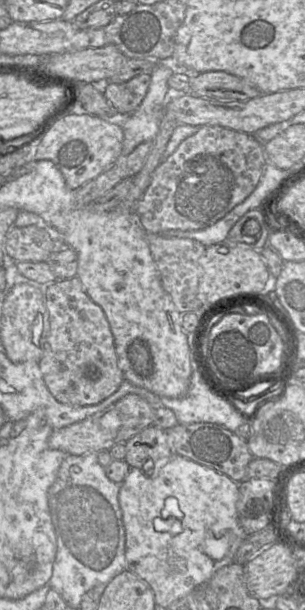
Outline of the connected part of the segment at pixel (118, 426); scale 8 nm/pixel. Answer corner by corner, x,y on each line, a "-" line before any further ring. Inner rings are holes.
127,394
104,410
69,426
54,429
49,437
49,446
67,455
84,455
90,452
110,450
114,445
126,443
148,426
152,426
155,407
137,394

